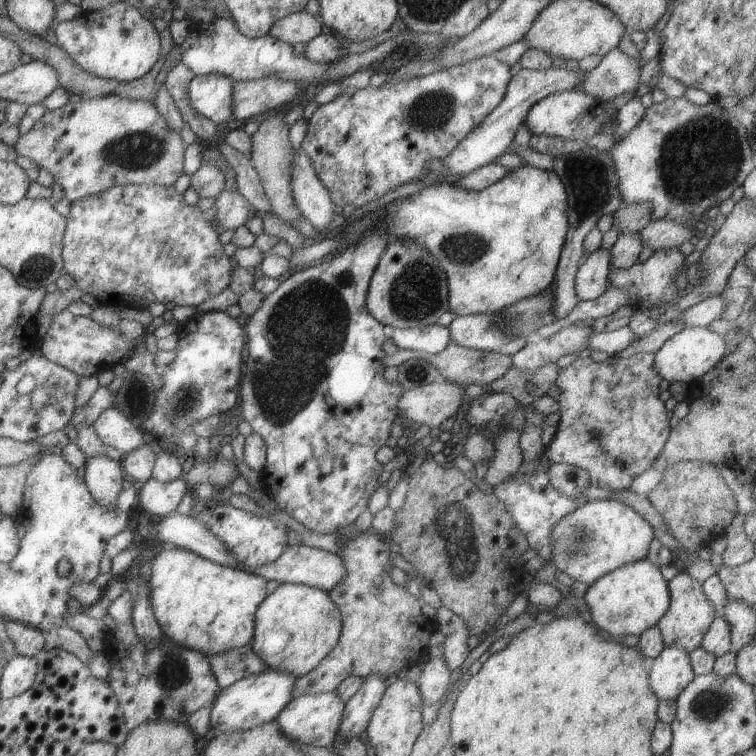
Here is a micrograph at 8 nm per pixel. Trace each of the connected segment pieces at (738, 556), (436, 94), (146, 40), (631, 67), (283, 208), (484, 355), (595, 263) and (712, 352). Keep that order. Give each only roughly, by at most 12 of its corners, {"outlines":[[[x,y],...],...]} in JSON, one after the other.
{"outlines":[[[738,513],[726,531],[721,556],[728,567],[755,558],[754,544]],[[491,54],[344,91],[301,148],[355,210],[424,178],[504,99]],[[128,2],[54,30],[90,75],[142,79],[160,34]],[[614,48],[575,90],[612,101],[640,86],[639,62]],[[284,114],[252,134],[250,162],[284,222],[301,214],[292,198],[294,148]],[[451,342],[422,358],[446,382],[488,385],[512,365],[511,355]],[[590,253],[575,276],[580,301],[600,298],[609,286],[612,253]],[[707,327],[676,332],[655,352],[668,382],[690,382],[728,353]]]}

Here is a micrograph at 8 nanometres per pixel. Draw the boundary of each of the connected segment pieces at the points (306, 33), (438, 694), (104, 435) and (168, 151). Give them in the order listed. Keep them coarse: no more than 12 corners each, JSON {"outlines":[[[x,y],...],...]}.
{"outlines":[[[301,11],[278,20],[269,35],[292,46],[324,30],[319,17]],[[443,657],[427,659],[417,686],[433,709],[447,692],[452,670]],[[114,406],[92,426],[104,445],[123,455],[151,443]],[[148,99],[47,111],[13,148],[70,203],[175,185],[187,149]]]}

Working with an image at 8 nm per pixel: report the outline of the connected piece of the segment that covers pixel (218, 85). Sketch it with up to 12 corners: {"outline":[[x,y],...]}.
{"outline":[[196,75],[189,104],[214,124],[231,122],[230,77]]}

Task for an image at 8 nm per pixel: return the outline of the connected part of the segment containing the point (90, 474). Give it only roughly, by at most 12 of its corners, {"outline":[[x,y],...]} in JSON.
{"outline":[[105,455],[86,458],[85,482],[102,507],[118,507],[126,476]]}

